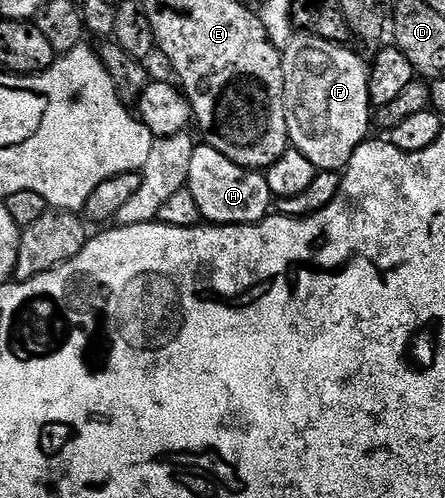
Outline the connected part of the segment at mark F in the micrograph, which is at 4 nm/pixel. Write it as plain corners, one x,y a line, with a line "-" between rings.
305,31
293,35
289,44
282,49
282,95
288,110
288,139
291,147
306,154
306,158
310,158
310,162
314,162
316,169
322,172
340,172
347,168
357,146
369,139
368,124
370,128
374,120
374,105
368,97
369,65
363,60
363,55
355,56
350,49
351,47
341,46
333,40
323,40

